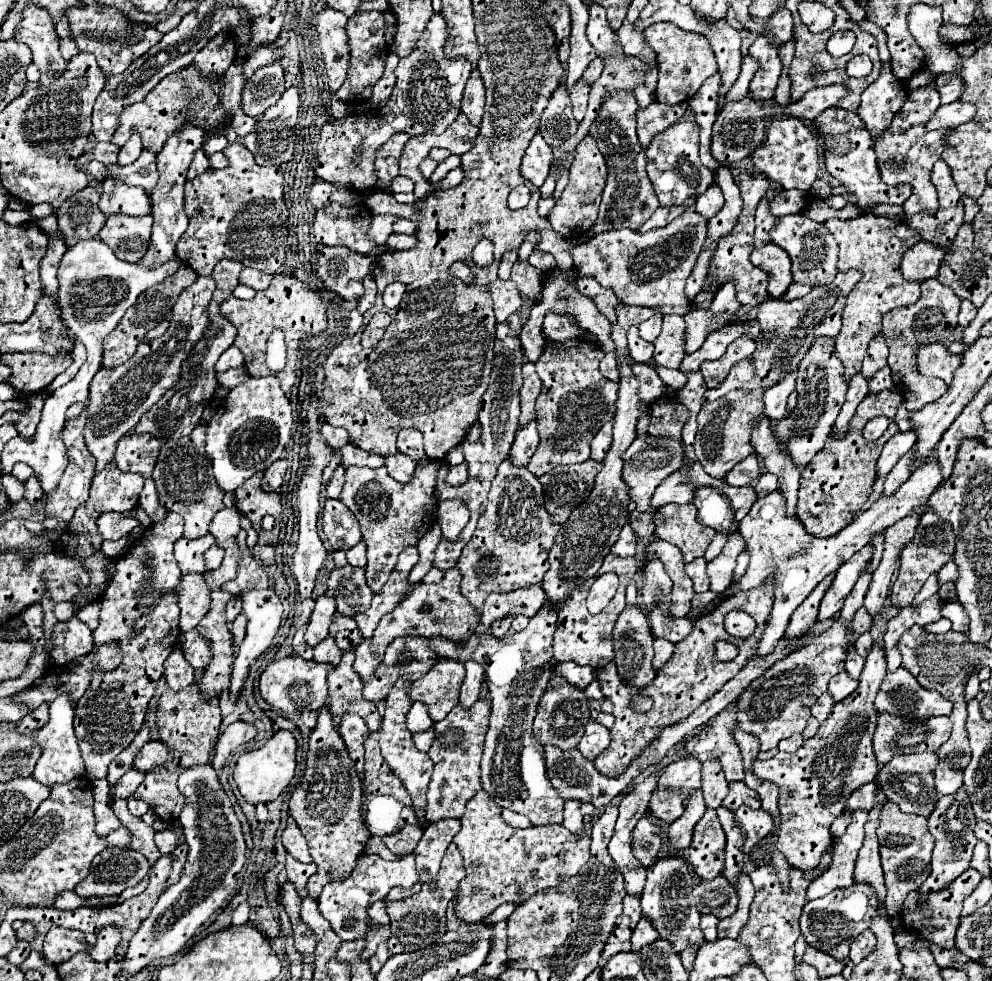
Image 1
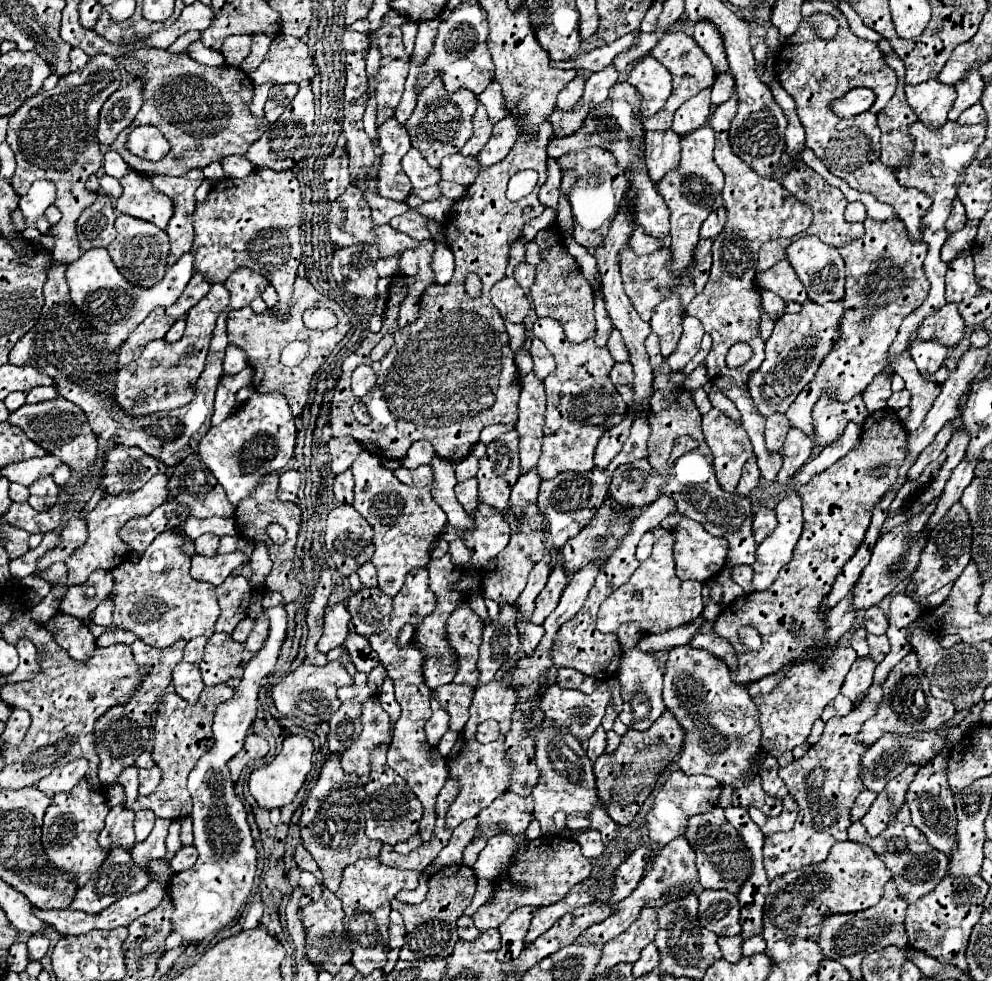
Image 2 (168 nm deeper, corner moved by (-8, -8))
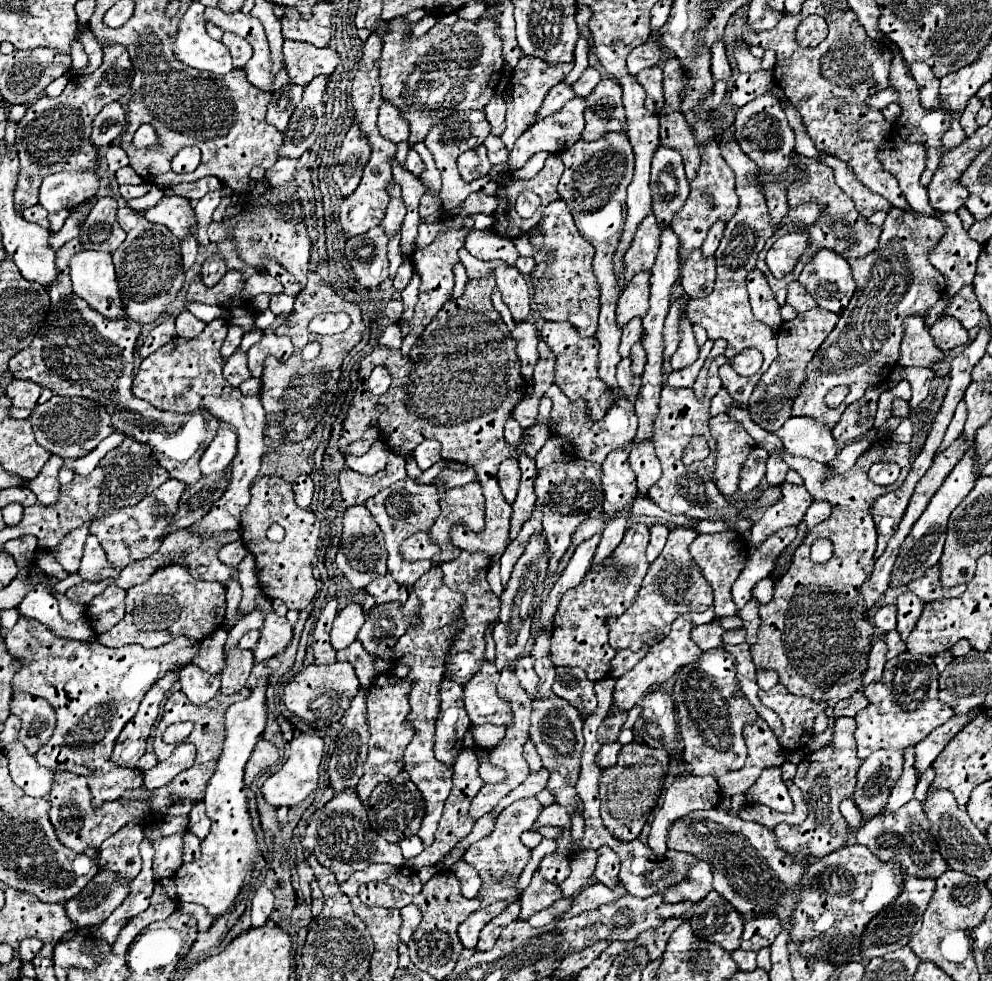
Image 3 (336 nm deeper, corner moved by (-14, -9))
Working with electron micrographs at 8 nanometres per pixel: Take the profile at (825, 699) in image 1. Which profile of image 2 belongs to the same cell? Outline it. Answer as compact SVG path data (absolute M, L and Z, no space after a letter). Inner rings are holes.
M838 695L832 703L828 703L824 707L822 721L828 721L832 717L844 717L844 715L848 715L848 711L852 711L852 701L844 699L844 695Z

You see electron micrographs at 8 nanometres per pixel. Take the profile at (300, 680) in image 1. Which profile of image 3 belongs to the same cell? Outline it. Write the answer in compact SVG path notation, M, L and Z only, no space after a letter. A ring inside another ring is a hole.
M336 662L330 666L312 664L312 666L306 666L302 672L298 672L290 684L286 684L284 704L292 714L306 720L312 728L322 730L322 728L338 722L344 716L344 712L350 708L350 700L356 696L358 688L360 688L358 676L350 662Z

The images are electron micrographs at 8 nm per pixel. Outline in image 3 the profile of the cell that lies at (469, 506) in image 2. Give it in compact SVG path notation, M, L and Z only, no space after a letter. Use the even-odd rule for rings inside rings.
M478 482L450 488L440 500L442 514L430 528L430 540L438 544L440 554L432 558L432 564L444 564L456 560L462 550L452 544L450 528L456 524L468 526L472 532L484 530L484 496Z

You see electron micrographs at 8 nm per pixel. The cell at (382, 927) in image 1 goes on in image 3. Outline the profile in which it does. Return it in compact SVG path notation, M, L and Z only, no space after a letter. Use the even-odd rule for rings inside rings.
M408 904L402 908L402 932L400 932L400 940L402 942L408 942L410 936L414 934L414 930L418 928L420 920L422 920L422 914L420 910L414 906L414 904Z

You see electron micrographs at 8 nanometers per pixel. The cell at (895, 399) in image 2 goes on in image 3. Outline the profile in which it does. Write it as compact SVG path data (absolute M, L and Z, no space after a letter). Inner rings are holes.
M906 368L902 372L902 378L906 382L910 382L910 386L912 386L914 396L908 404L910 404L910 408L916 408L918 404L922 404L922 400L934 386L934 372L930 368Z

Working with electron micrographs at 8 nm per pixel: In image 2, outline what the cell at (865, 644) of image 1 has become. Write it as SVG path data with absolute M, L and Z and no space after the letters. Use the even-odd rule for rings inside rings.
M868 635L868 647L870 647L870 657L874 663L880 663L886 653L888 653L888 637L886 635Z

